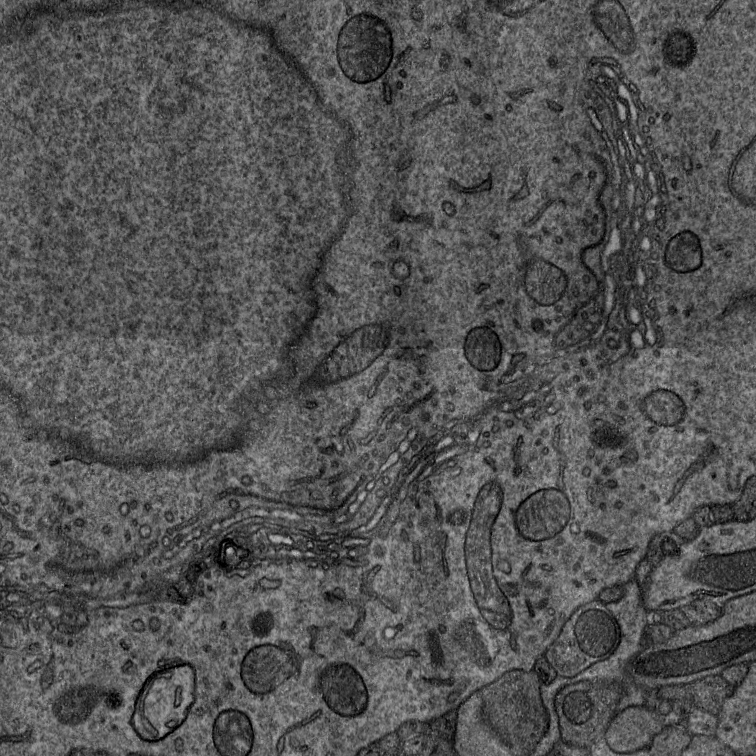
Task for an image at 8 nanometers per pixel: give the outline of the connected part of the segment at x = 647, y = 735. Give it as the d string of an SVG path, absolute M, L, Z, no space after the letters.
M630 706L617 713L609 723L604 738L618 753L648 748L655 735L674 720L671 711L663 716L646 706Z

